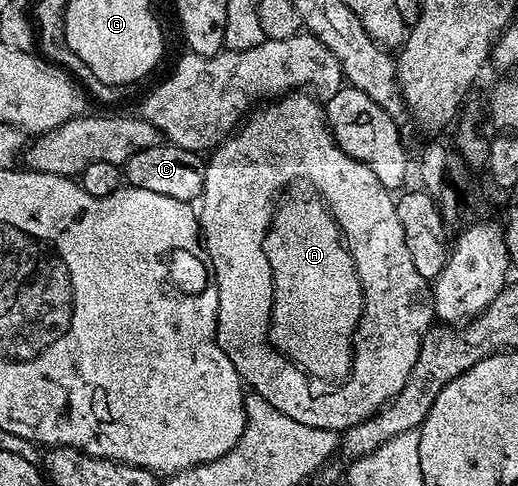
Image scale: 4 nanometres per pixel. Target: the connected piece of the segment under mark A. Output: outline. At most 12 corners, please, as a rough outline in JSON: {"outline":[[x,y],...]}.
{"outline":[[319,196],[281,200],[264,236],[270,340],[340,383],[364,289]]}

